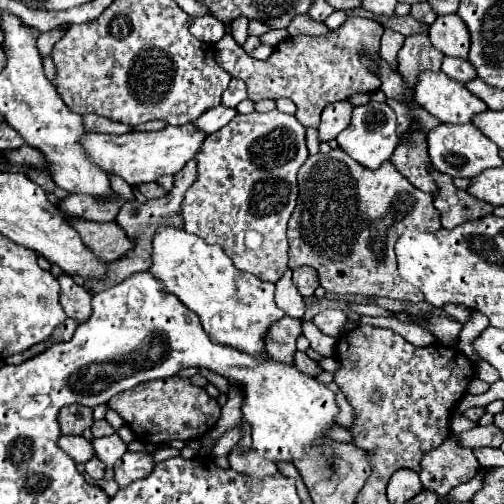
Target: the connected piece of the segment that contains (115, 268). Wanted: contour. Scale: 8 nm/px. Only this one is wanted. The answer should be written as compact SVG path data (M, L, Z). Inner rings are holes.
M188 161L176 175L174 175L174 187L168 195L160 197L160 199L150 199L144 205L138 201L132 203L124 203L120 213L118 213L118 225L128 231L128 239L132 239L134 247L116 261L108 263L108 271L106 271L106 279L86 279L84 281L84 289L88 293L100 293L116 283L120 283L120 279L126 279L128 275L136 273L136 271L148 271L152 267L152 237L156 235L156 231L160 227L174 227L174 229L184 229L184 219L182 219L182 201L184 201L184 193L186 189L192 185L192 181L196 179L196 163Z

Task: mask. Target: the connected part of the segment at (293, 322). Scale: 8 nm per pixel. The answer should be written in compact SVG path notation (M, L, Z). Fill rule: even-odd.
M284 317L276 321L266 339L266 351L268 355L278 363L294 365L294 353L296 353L296 339L302 335L302 319Z

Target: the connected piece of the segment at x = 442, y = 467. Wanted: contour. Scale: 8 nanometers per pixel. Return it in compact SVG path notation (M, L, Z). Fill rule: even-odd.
M448 435L444 443L422 457L420 481L424 489L446 495L452 487L470 481L480 471L480 463L470 447L460 445L456 435Z

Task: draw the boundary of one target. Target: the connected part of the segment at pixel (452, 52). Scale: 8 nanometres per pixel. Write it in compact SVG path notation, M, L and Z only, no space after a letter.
M442 15L430 27L432 45L448 57L466 59L470 49L470 35L458 15Z

